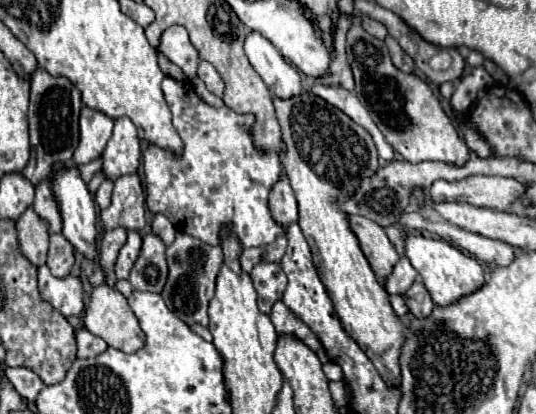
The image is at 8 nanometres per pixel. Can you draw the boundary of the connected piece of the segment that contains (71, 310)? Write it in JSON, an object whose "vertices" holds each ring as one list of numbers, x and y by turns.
{"vertices":[[45,264,38,269,38,288,42,298,64,316,80,316,84,312,84,288,78,276,58,280]]}

